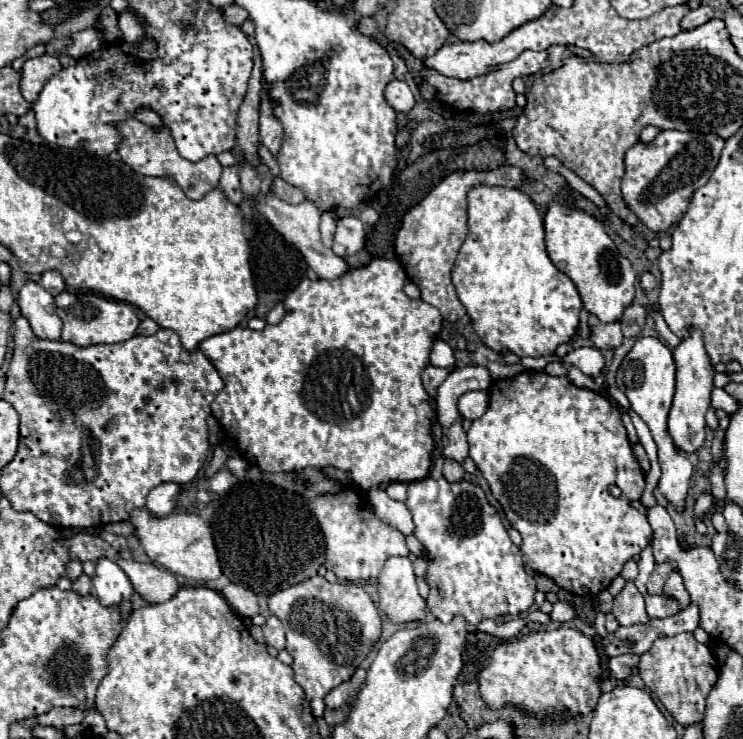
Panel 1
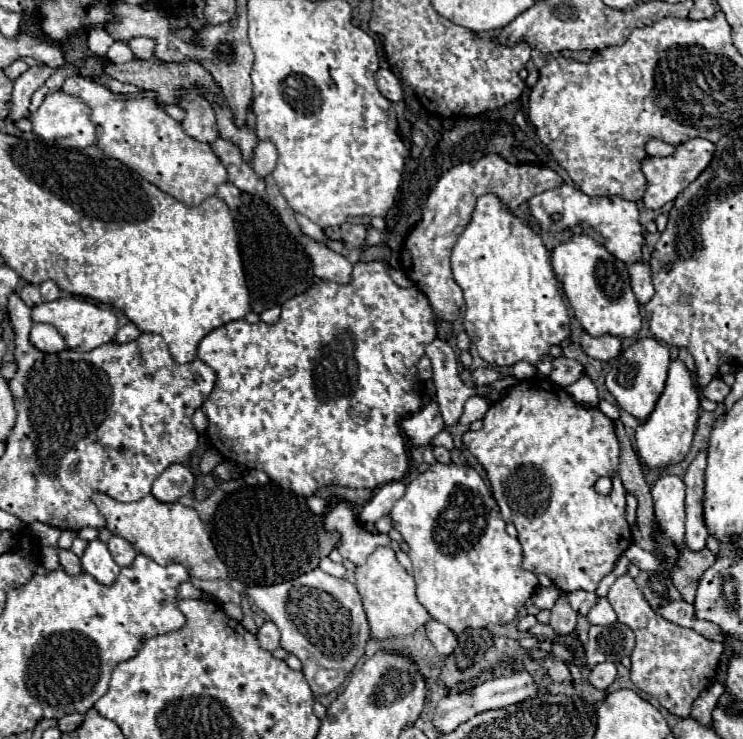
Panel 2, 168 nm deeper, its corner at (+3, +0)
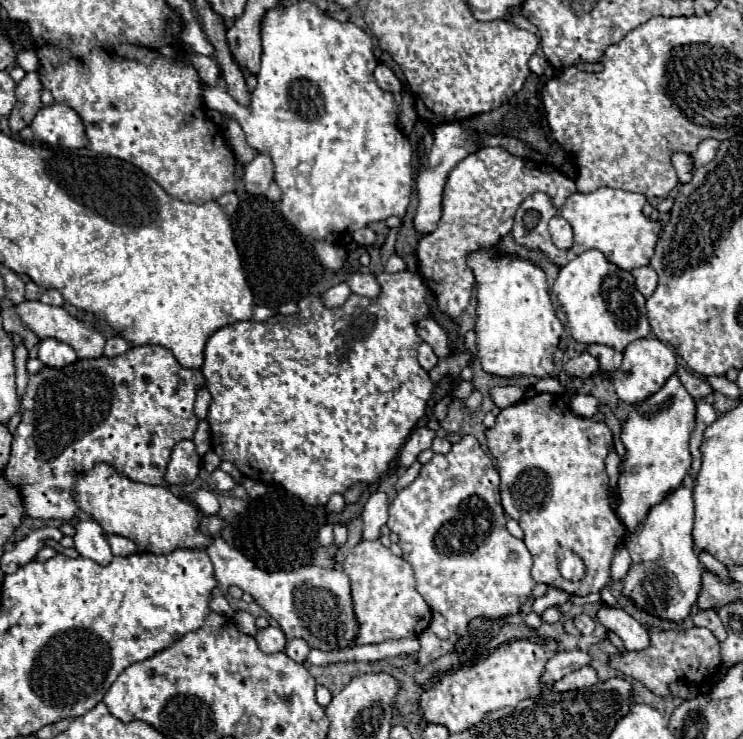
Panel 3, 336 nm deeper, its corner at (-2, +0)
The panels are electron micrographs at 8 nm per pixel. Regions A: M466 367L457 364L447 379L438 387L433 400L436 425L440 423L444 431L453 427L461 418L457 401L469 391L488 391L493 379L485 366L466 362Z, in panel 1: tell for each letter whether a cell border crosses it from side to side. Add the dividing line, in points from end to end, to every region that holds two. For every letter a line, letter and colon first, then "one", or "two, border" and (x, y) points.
A: one

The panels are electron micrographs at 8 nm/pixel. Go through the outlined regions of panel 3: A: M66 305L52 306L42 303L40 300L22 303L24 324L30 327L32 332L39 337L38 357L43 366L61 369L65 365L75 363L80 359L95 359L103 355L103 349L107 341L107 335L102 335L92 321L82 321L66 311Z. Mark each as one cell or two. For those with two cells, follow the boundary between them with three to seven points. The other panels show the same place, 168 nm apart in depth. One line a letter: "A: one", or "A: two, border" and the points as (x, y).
A: two, border (41, 340), (44, 337), (57, 338), (65, 342), (78, 357)

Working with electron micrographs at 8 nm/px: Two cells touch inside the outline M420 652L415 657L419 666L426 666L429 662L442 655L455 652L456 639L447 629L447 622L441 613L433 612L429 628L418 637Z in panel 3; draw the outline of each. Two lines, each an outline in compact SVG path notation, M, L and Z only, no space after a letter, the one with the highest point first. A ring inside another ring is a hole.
M433 612L429 628L439 639L445 640L452 637L447 629L446 619L441 613Z
M426 628L418 637L420 643L420 652L415 657L419 666L426 666L429 662L440 658L442 655L455 652L456 639L439 639L430 628Z

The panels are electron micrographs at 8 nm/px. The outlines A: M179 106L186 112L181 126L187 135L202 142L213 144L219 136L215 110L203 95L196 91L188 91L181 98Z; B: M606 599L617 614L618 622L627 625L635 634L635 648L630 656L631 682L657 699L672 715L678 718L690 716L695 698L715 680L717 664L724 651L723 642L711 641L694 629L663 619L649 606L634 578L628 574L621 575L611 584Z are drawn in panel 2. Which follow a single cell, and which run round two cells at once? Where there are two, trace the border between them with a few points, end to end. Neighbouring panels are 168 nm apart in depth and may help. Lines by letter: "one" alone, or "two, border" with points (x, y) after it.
A: one
B: one

